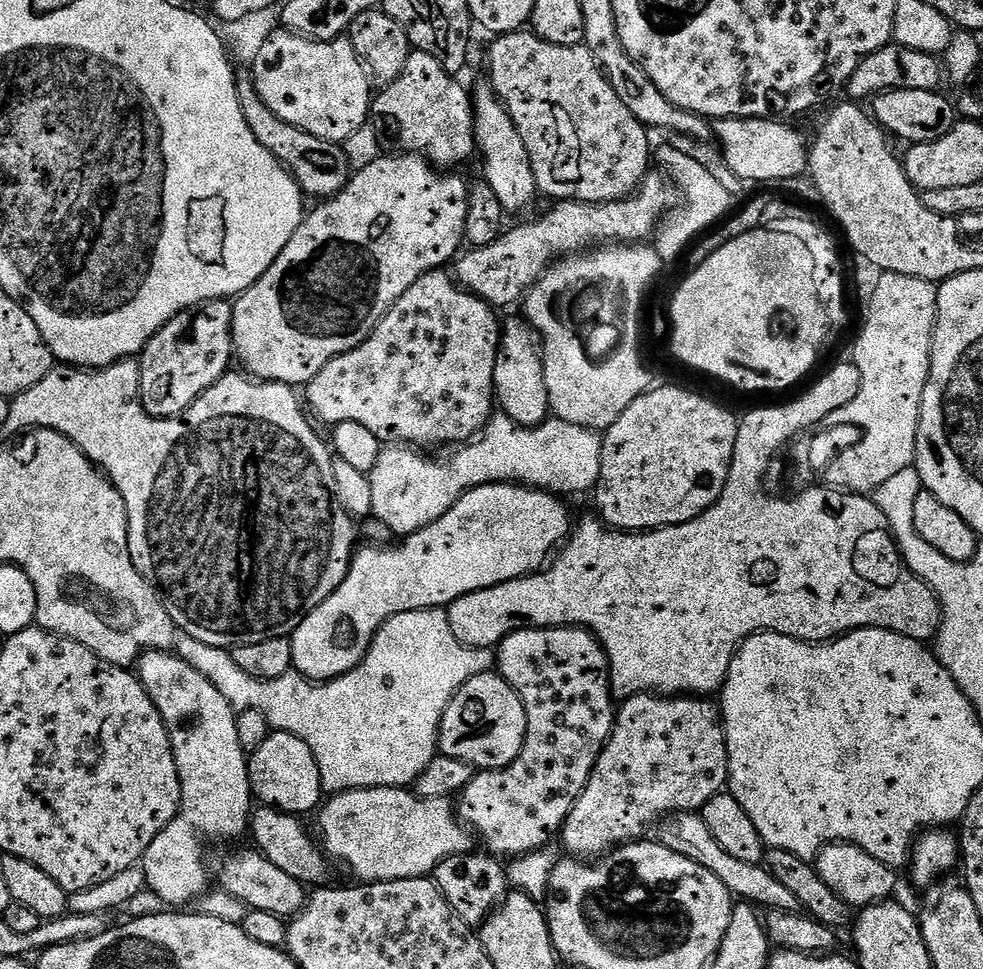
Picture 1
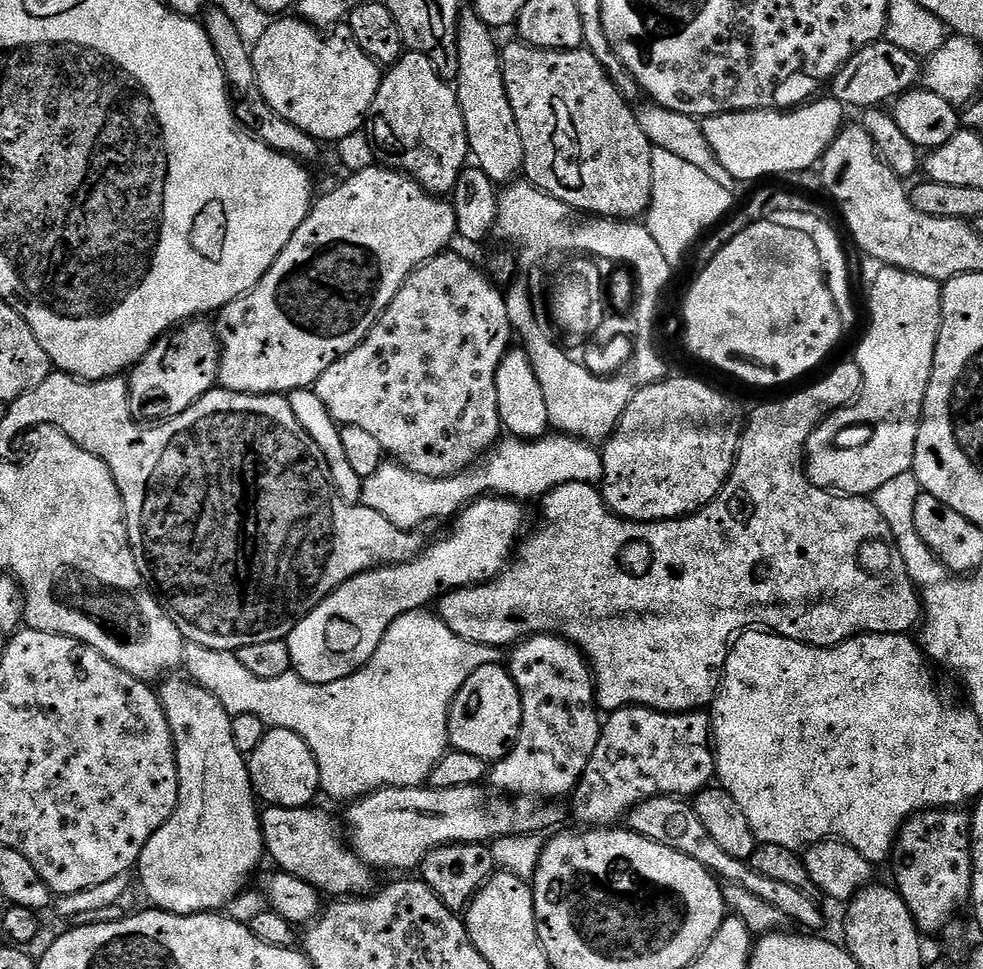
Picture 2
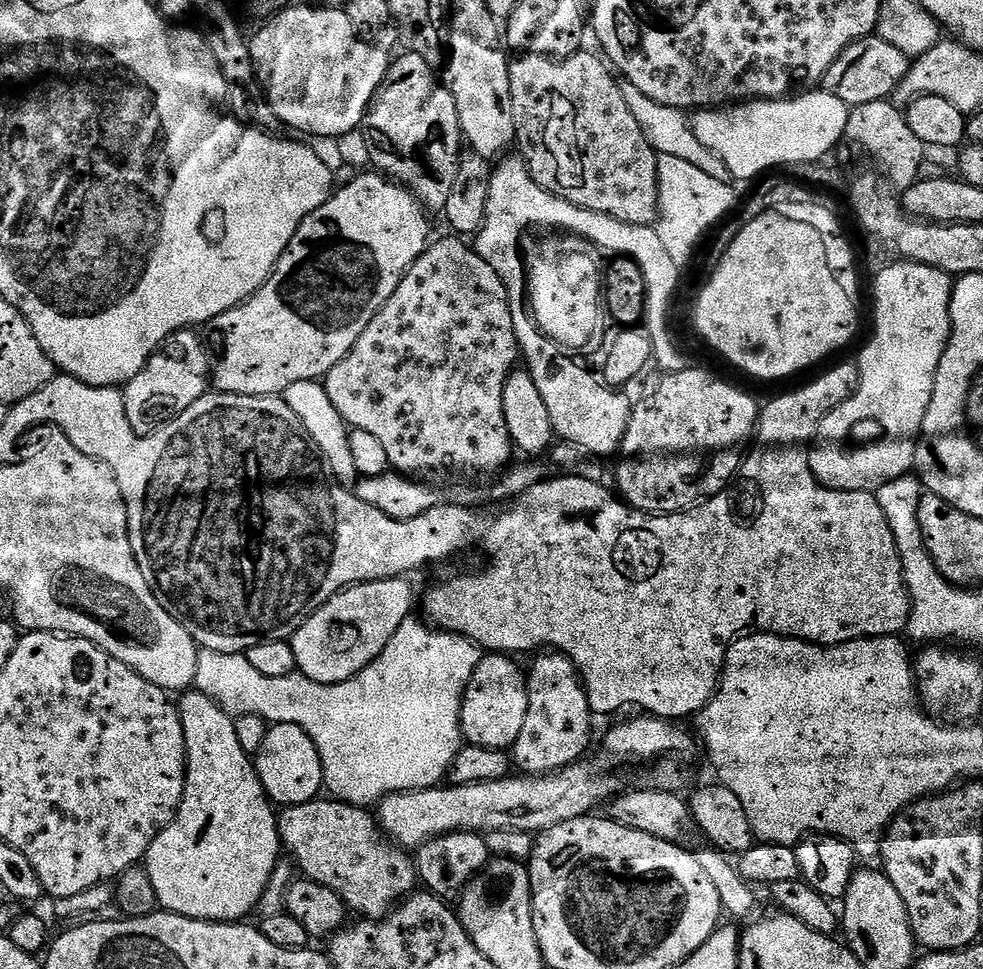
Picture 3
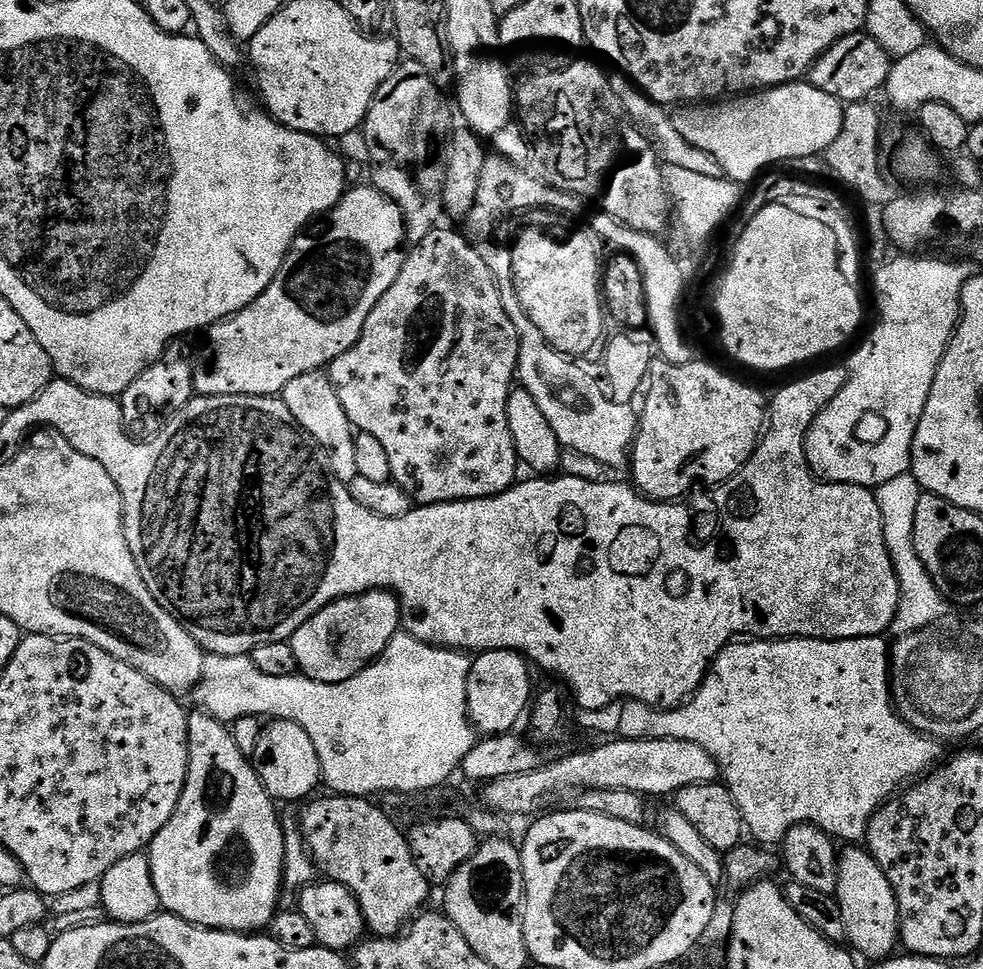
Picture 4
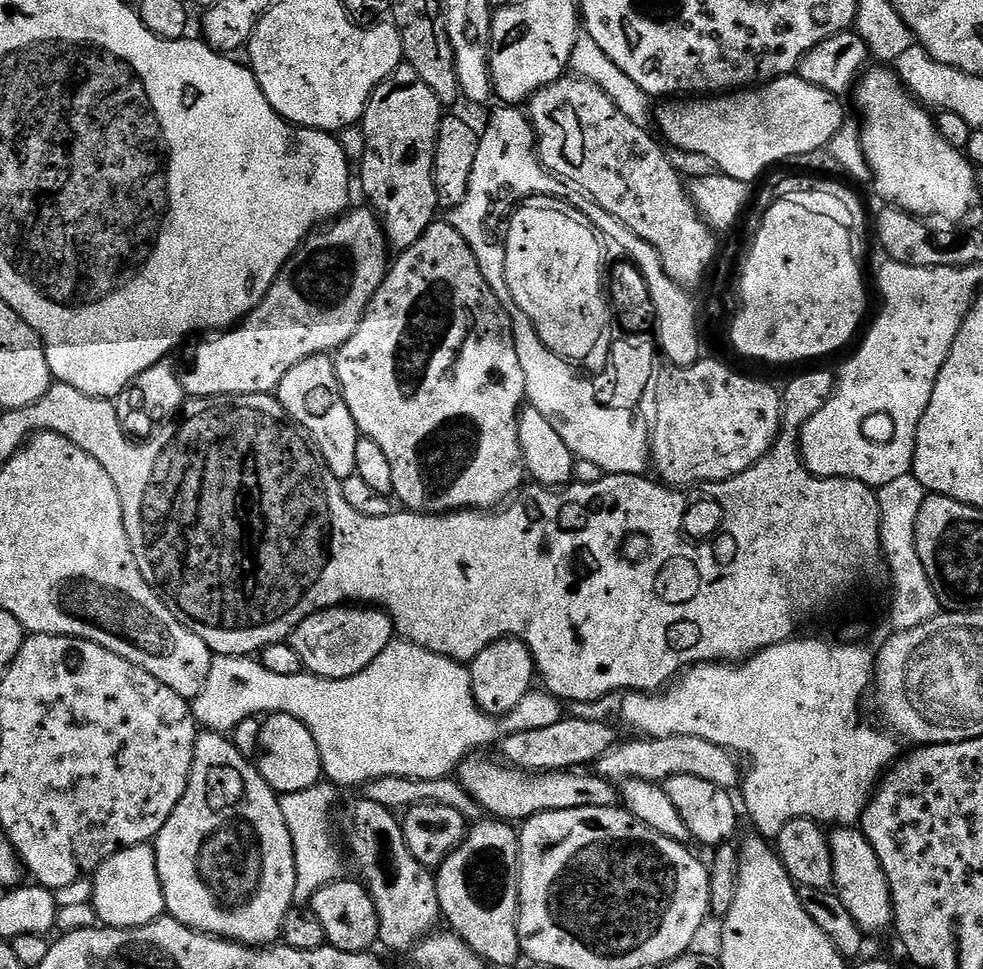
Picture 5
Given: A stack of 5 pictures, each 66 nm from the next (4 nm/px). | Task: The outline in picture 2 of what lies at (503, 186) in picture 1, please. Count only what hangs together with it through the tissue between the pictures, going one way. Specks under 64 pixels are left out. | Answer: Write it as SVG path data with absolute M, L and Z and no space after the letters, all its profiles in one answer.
M471 10L461 11L458 38L458 74L454 81L456 96L460 99L462 118L466 122L468 151L471 159L498 186L515 181L524 170L522 134L514 122L514 110L506 94L504 71L500 65L501 45L496 45L493 29Z

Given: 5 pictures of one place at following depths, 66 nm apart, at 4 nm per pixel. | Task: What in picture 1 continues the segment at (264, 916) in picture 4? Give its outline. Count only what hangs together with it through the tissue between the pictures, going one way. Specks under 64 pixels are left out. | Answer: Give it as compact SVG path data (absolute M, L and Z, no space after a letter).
M171 651L163 652L145 652L138 661L138 675L142 686L146 690L146 694L150 694L150 698L154 702L154 706L158 710L158 714L162 714L162 722L168 731L168 737L172 743L172 753L174 754L174 762L178 770L178 778L180 779L180 810L176 817L170 821L162 830L162 834L158 834L158 838L154 838L154 842L150 842L150 846L144 851L142 867L144 870L144 883L160 900L165 900L168 906L188 906L191 900L196 900L208 888L208 868L204 865L204 860L200 855L203 854L204 840L236 840L240 835L247 833L250 828L250 817L254 811L254 797L252 787L250 786L250 778L248 777L248 756L242 750L242 746L238 746L238 726L236 725L236 709L230 706L230 702L226 702L226 698L222 698L222 694L218 694L218 690L214 690L214 685L206 678L202 678L202 674L198 674L198 670L194 670L194 666L187 664L180 655L173 654Z

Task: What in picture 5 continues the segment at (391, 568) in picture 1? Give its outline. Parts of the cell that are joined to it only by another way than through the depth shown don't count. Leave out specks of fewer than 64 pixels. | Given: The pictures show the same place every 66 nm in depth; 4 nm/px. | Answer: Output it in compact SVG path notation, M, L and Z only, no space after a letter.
M337 606L307 616L292 631L290 643L311 675L341 680L366 670L393 639L394 625L387 612L372 606Z

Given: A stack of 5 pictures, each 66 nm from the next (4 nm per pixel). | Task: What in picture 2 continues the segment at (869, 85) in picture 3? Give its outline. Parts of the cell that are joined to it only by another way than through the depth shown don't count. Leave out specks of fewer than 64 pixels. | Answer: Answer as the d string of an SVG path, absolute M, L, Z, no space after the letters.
M881 38L875 44L858 50L858 54L854 54L854 58L850 58L850 62L843 64L838 70L838 74L830 81L830 89L832 88L830 96L848 110L852 110L852 108L879 109L881 106L895 101L897 96L913 91L921 80L921 61L914 54Z

